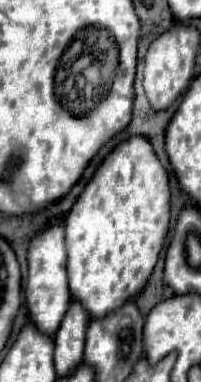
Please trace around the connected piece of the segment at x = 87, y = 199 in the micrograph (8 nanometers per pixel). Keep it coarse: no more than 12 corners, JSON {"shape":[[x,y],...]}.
{"shape":[[121,142],[65,218],[71,300],[137,296],[169,232],[169,178]]}

